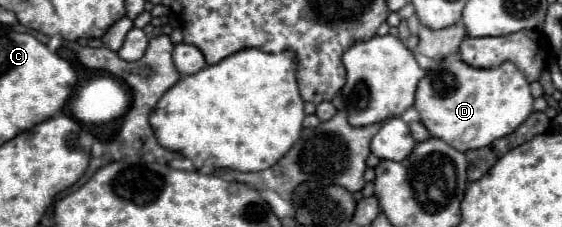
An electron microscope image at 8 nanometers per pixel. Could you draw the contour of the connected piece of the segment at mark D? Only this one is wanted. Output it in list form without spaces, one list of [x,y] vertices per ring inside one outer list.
[[[444,59],[426,71],[416,89],[416,107],[422,113],[422,125],[432,137],[460,151],[480,149],[494,139],[510,135],[534,111],[532,101],[528,81],[510,61],[494,69],[476,69],[460,59]]]

